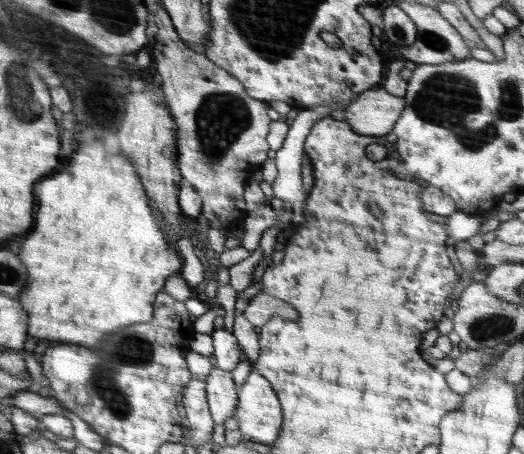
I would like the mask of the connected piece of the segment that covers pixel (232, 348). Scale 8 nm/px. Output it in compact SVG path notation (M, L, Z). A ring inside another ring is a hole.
M225 327L212 328L210 336L214 347L212 353L214 367L226 372L235 369L241 361L243 351L233 332L229 332Z

